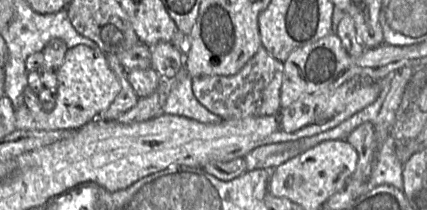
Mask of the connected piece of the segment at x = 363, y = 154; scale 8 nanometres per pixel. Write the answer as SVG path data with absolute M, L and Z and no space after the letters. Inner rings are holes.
M365 122L354 129L346 138L358 154L356 170L353 179L368 183L375 161L375 131L370 122Z

